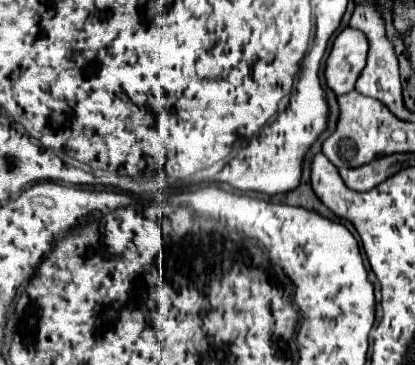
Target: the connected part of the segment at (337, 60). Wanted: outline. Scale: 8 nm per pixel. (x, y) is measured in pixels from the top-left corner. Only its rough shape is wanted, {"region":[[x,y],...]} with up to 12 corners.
{"region":[[344,28],[326,58],[334,94],[354,90],[366,66],[368,42]]}

